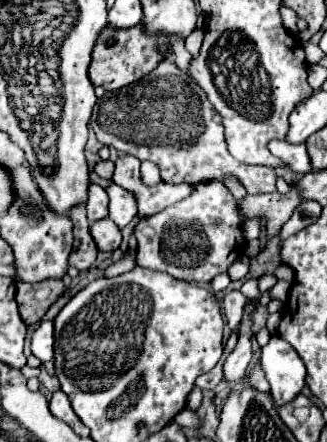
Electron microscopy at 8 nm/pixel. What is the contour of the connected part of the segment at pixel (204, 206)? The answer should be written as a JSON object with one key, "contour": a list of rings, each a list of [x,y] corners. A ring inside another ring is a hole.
{"contour":[[[201,183],[187,199],[183,199],[147,219],[139,219],[133,235],[139,243],[137,265],[141,265],[145,269],[169,273],[171,277],[187,281],[187,283],[209,283],[215,275],[225,273],[229,269],[231,253],[233,253],[233,261],[235,261],[239,257],[241,249],[245,247],[245,237],[241,233],[241,221],[235,211],[235,199],[227,191],[227,187],[221,183]]]}

